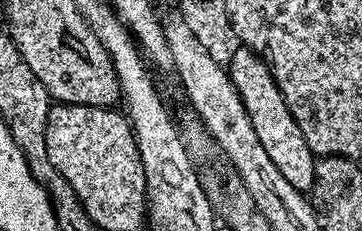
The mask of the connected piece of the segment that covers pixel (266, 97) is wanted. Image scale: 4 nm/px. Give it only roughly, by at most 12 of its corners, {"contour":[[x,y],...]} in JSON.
{"contour":[[241,45],[227,70],[263,149],[311,193],[317,157],[261,56]]}

